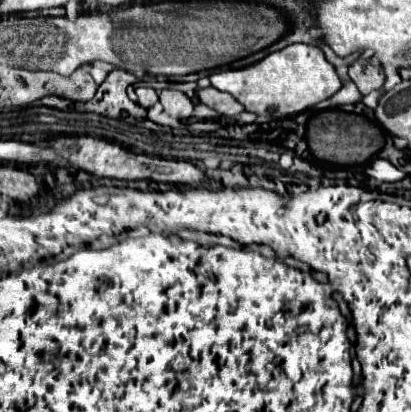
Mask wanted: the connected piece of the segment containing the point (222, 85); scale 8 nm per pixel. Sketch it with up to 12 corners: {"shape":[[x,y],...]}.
{"shape":[[291,44],[211,86],[257,123],[295,118],[343,86],[319,46]]}

